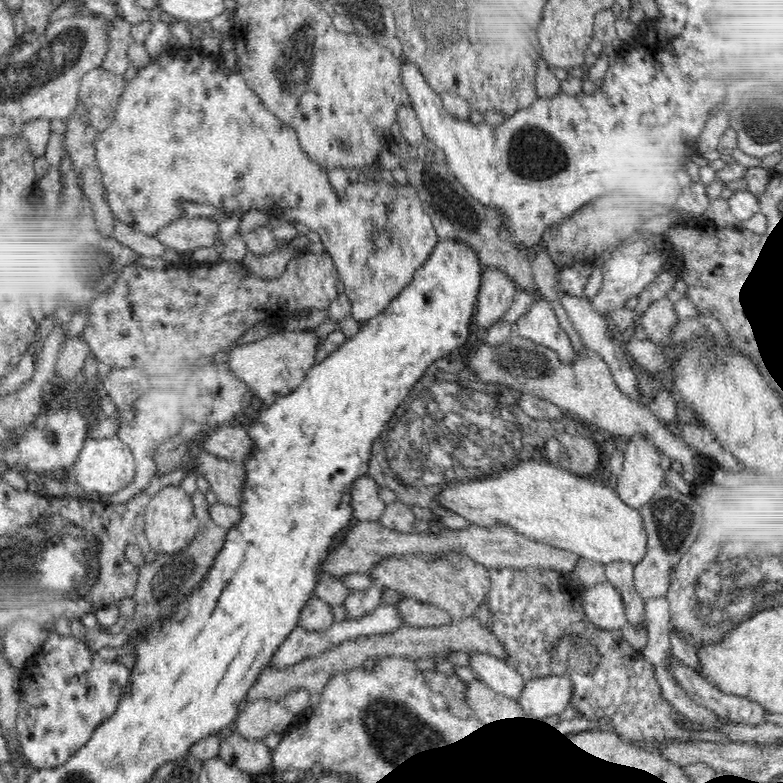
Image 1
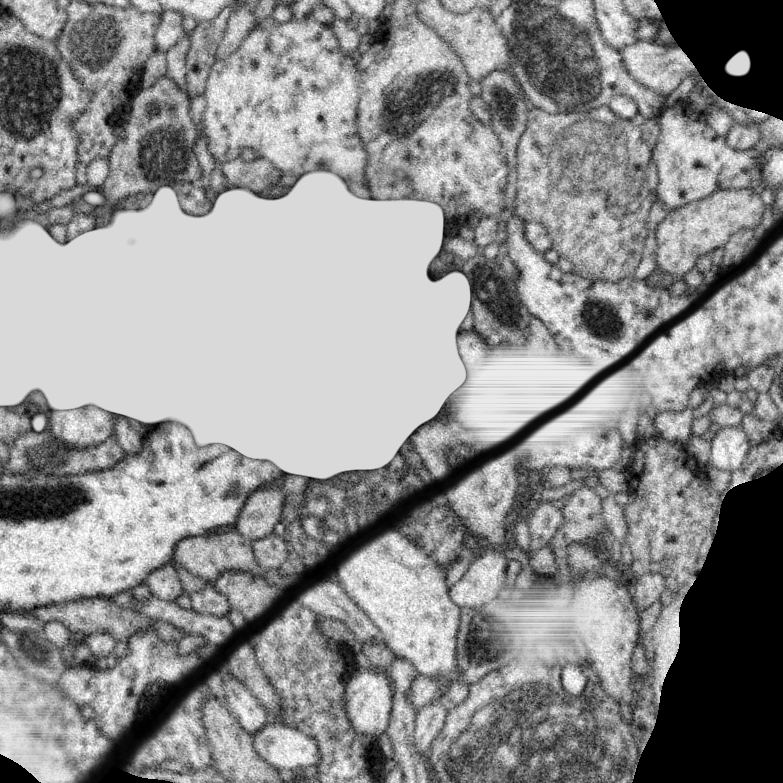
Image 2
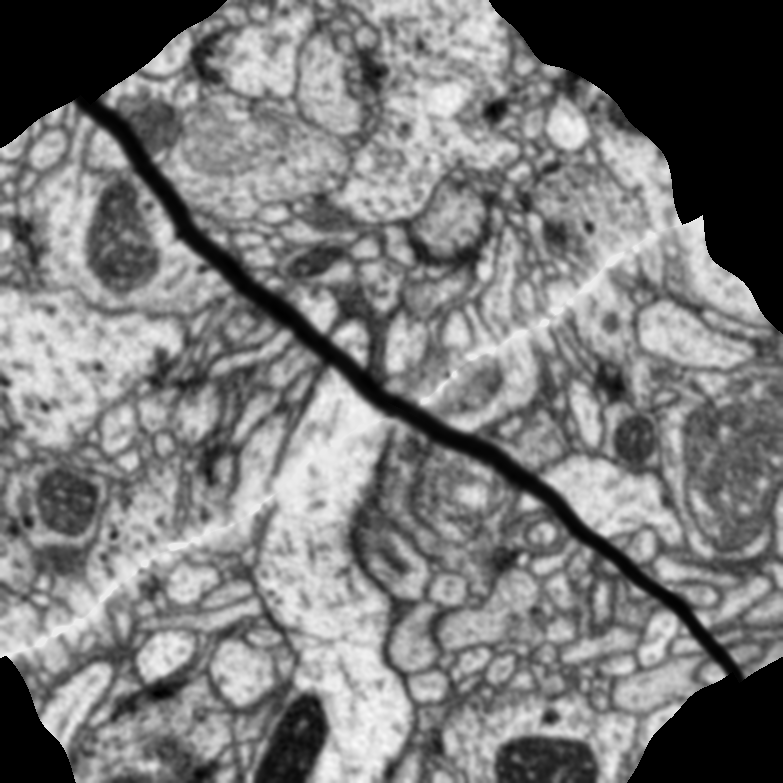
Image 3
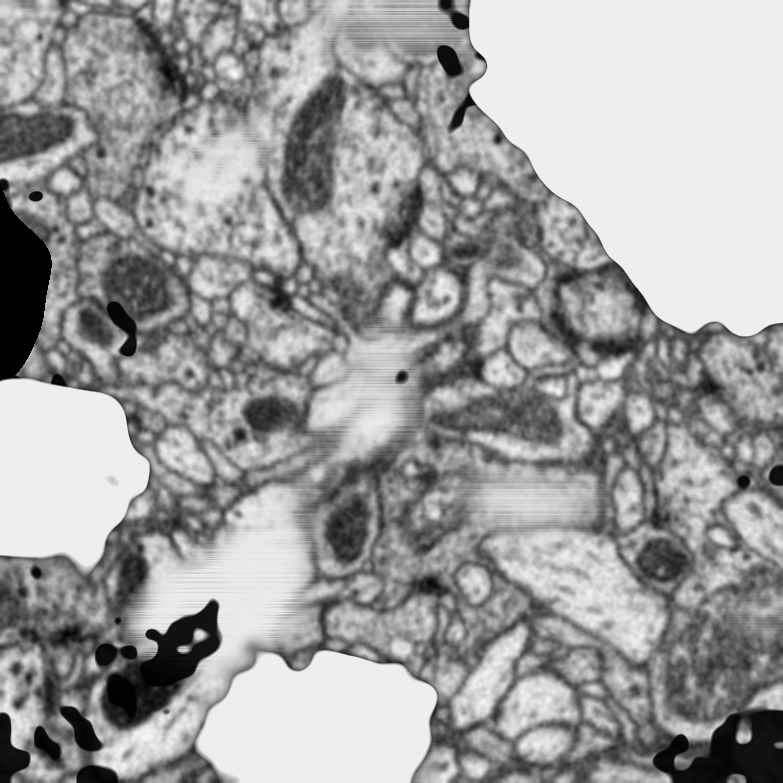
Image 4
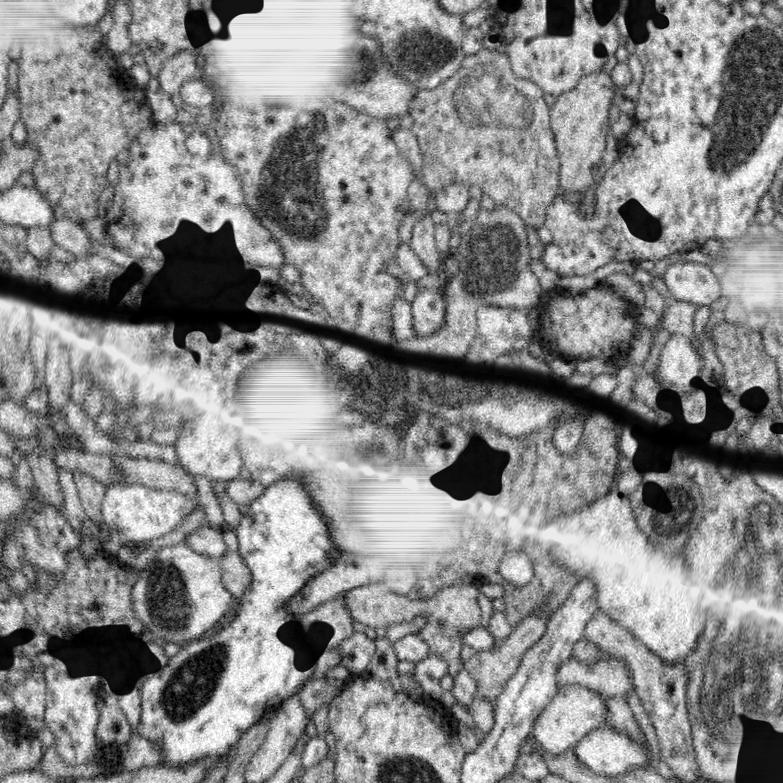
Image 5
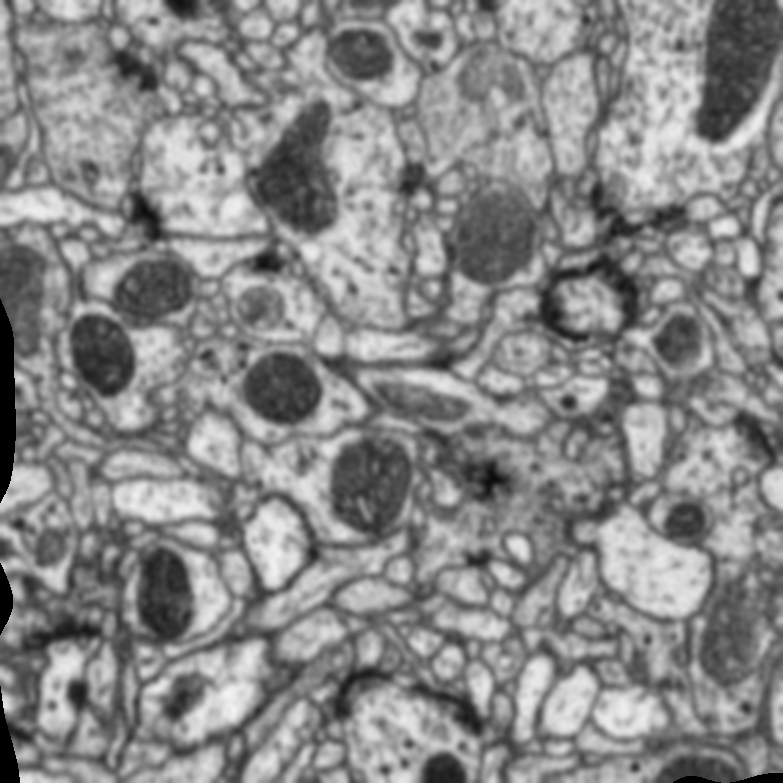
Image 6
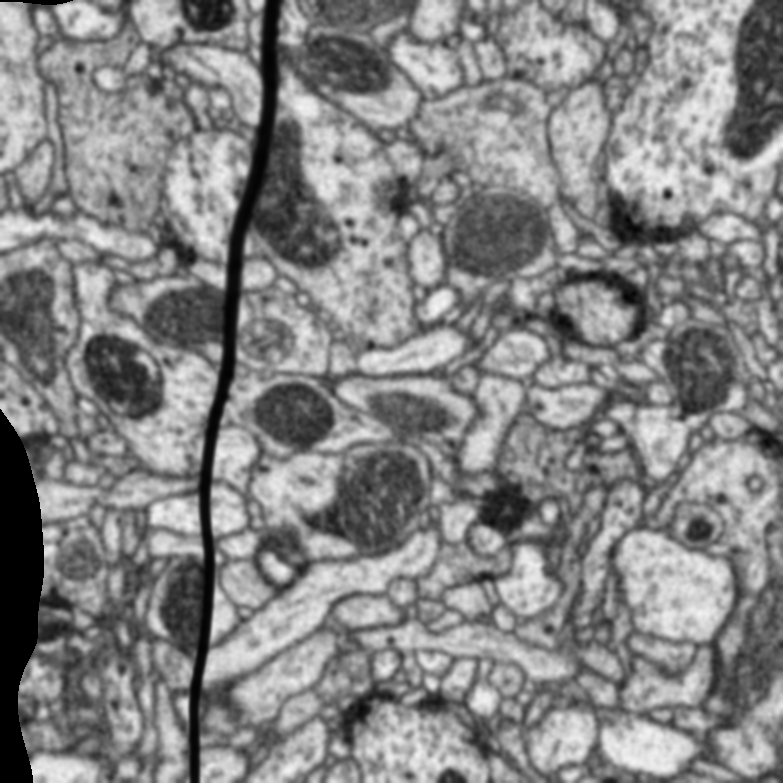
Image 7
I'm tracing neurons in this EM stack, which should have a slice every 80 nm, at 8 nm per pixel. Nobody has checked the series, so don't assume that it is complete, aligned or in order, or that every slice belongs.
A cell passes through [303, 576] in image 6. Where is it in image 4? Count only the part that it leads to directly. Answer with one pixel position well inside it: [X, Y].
[322, 590]

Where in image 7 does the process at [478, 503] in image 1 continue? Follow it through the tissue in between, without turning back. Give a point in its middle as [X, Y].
[681, 595]

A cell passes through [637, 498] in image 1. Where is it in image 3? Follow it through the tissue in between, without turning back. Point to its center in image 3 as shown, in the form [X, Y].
[586, 410]

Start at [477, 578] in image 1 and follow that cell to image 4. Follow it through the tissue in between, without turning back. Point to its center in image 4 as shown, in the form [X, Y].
[402, 636]

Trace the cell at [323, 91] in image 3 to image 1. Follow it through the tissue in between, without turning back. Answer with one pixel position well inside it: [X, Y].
[568, 23]

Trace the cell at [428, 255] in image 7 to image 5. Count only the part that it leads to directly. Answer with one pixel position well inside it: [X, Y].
[423, 240]

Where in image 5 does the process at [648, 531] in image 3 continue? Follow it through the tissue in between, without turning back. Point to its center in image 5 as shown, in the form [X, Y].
[614, 679]

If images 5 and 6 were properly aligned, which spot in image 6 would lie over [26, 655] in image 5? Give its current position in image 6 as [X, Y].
[16, 657]

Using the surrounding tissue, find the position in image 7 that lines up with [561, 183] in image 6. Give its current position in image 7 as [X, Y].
[572, 196]

